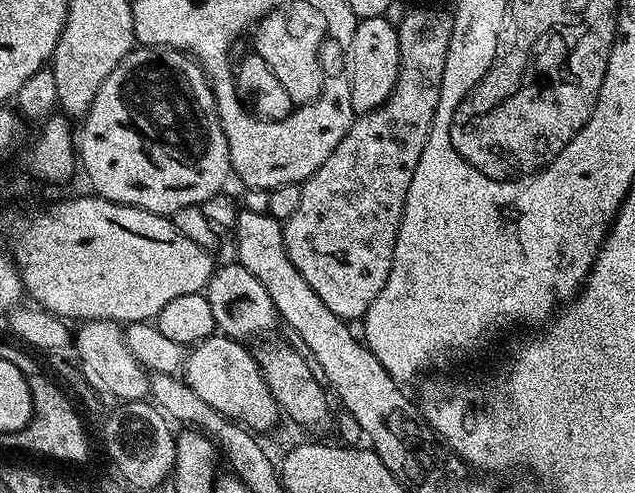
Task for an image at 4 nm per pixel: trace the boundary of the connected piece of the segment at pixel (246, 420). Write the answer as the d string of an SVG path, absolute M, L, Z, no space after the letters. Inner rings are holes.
M214 333L190 346L183 360L183 378L211 409L223 413L234 423L248 427L254 433L269 431L277 423L279 408L271 389L259 369L256 356L245 348L240 339L222 333ZM185 371L185 372L184 372Z

